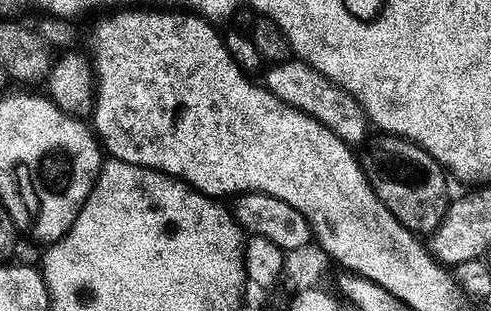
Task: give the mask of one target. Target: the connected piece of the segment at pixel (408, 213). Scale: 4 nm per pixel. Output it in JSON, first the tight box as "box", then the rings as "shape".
{"box":[358,136,450,235],"shape":[[[369,136],[363,142],[358,160],[366,179],[376,191],[376,197],[411,233],[430,235],[442,221],[450,204],[449,174],[443,165],[420,145],[404,137]]]}

